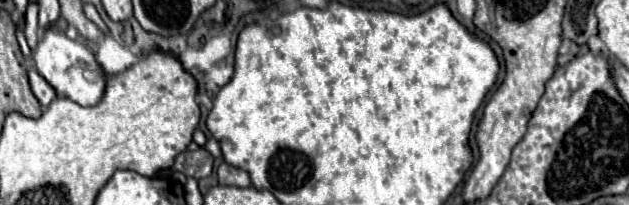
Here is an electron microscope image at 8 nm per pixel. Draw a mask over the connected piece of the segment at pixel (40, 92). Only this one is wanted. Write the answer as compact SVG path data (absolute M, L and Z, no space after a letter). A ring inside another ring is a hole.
M35 67L29 69L29 81L31 81L31 89L33 89L35 97L39 99L39 103L41 103L43 107L47 107L47 105L57 97L55 89L53 89L53 87L51 87L51 85L37 73Z

